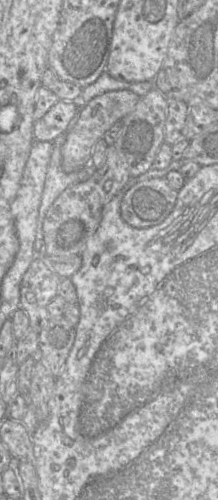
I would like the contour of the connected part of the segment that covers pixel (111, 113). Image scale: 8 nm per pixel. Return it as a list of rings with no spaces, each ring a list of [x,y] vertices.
[[[115,90],[93,98],[83,106],[73,124],[66,132],[66,140],[62,146],[62,168],[71,173],[90,166],[92,151],[95,144],[104,137],[105,133],[136,106],[140,96],[130,90]]]

